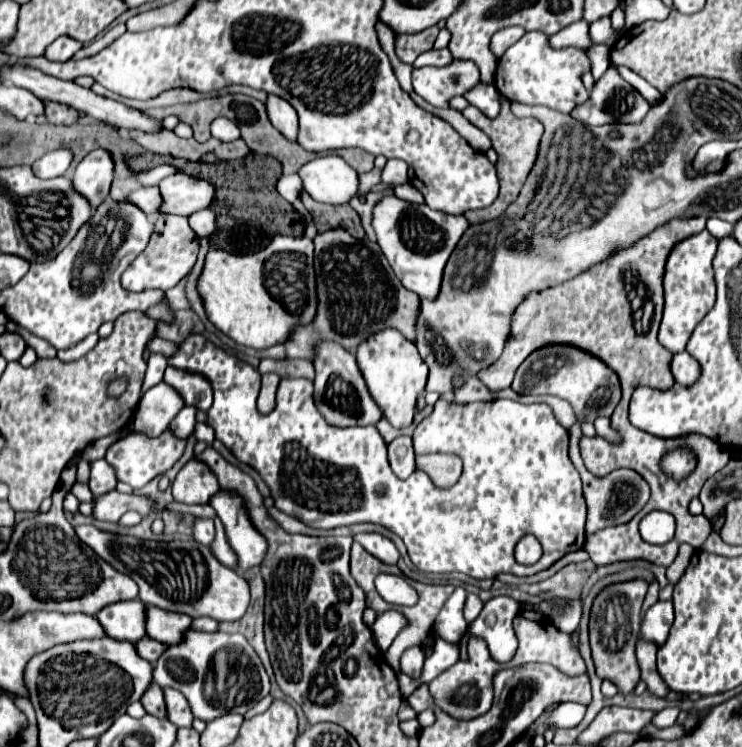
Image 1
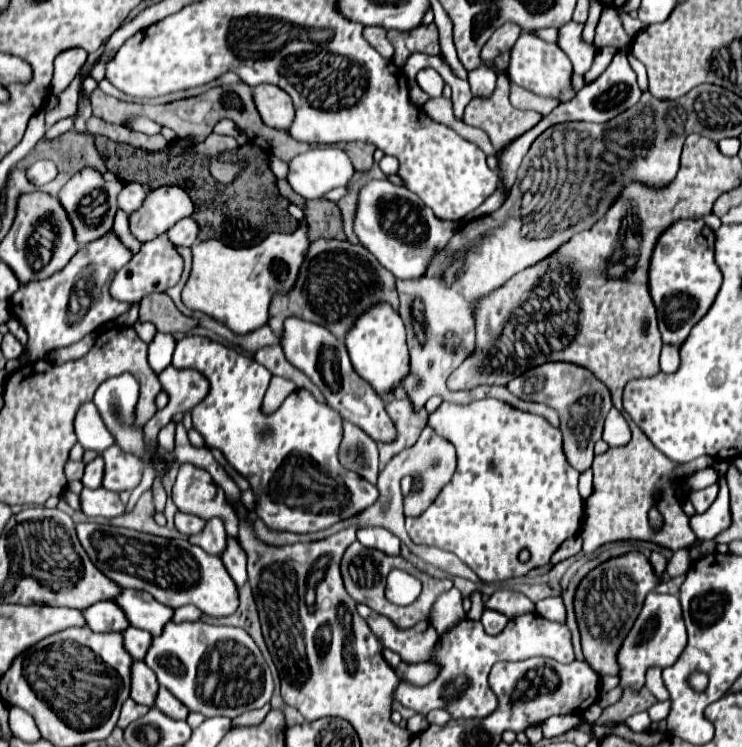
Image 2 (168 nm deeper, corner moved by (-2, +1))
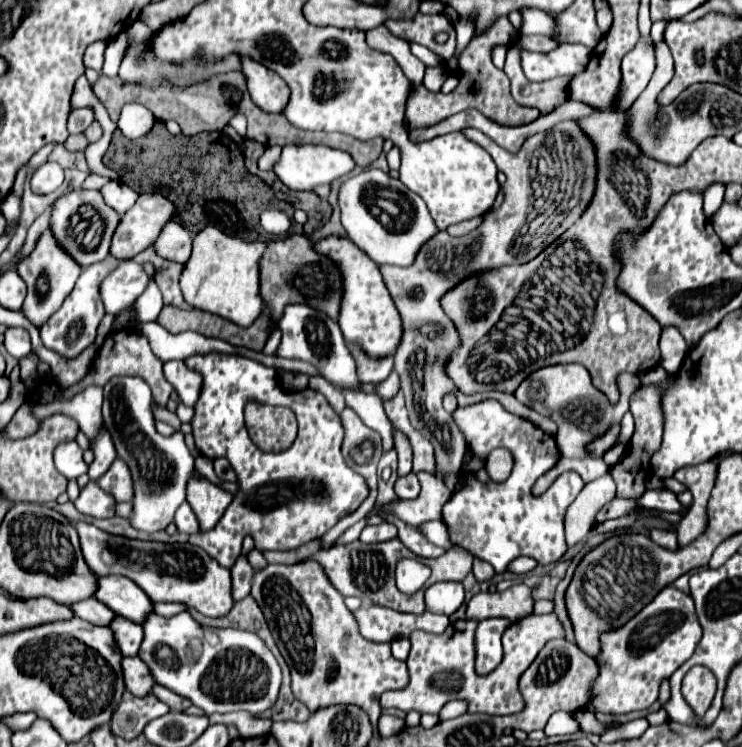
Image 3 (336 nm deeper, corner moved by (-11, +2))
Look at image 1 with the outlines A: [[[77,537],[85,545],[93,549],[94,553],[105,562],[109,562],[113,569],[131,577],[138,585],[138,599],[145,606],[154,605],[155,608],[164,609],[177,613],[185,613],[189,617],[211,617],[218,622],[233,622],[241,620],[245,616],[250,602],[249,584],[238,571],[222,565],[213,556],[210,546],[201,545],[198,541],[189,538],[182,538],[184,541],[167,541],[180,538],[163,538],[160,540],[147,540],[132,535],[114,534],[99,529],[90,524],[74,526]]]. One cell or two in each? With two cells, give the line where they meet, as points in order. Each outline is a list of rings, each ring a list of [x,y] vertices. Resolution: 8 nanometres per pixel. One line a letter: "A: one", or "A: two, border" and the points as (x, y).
A: one

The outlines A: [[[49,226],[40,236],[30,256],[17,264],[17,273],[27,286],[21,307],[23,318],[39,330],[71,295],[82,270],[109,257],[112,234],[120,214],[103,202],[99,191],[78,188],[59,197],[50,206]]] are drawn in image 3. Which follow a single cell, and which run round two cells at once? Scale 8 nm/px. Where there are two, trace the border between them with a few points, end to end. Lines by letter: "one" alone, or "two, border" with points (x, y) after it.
A: two, border (48, 227), (49, 233), (56, 243), (81, 270)

